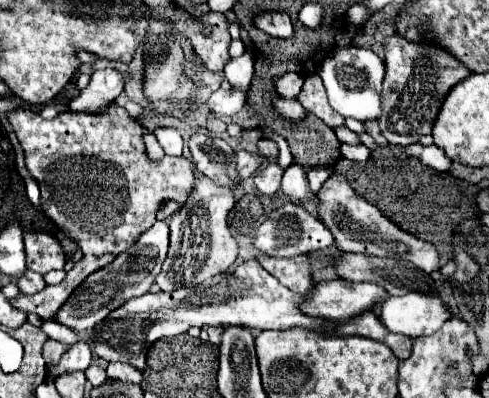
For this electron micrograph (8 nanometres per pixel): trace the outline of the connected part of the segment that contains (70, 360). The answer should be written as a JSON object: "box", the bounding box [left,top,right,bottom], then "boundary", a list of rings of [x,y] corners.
{"box":[48,338,92,378],"boundary":[[[80,338],[78,342],[70,344],[68,350],[64,352],[62,360],[58,366],[50,366],[48,368],[48,374],[54,378],[54,376],[60,376],[64,372],[74,372],[74,370],[86,370],[86,366],[90,366],[92,362],[92,348],[90,348],[90,342]]]}

